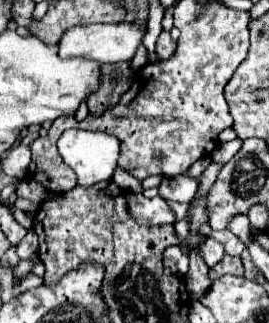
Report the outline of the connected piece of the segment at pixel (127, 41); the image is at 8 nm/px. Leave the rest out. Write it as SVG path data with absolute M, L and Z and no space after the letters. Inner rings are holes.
M106 23L106 25L86 25L86 27L72 27L60 41L60 57L86 57L98 63L118 63L118 61L132 61L138 45L146 29L138 23Z

